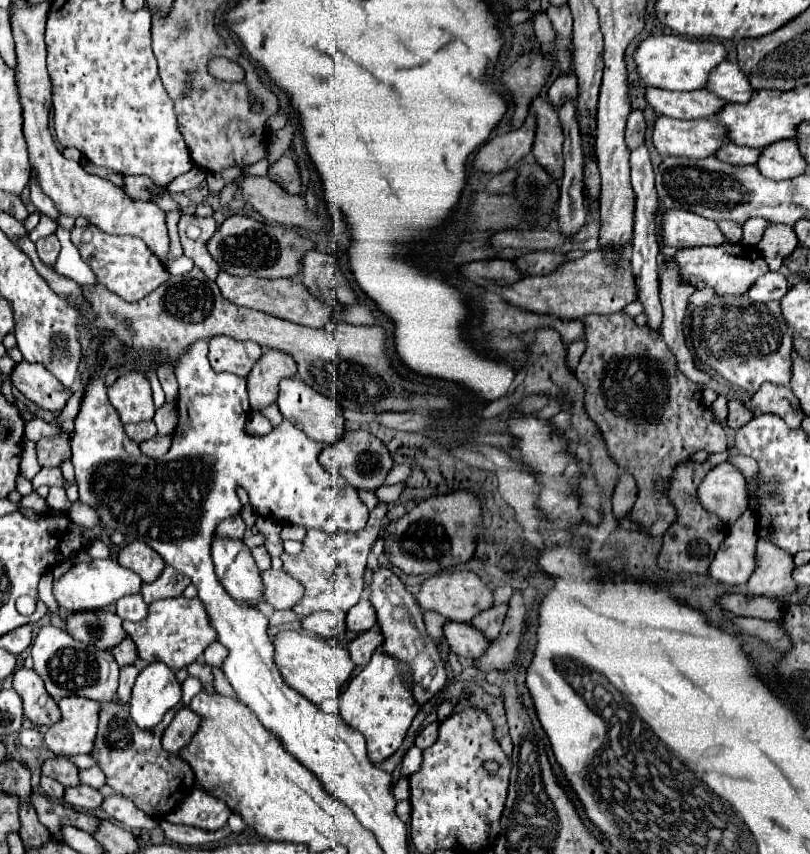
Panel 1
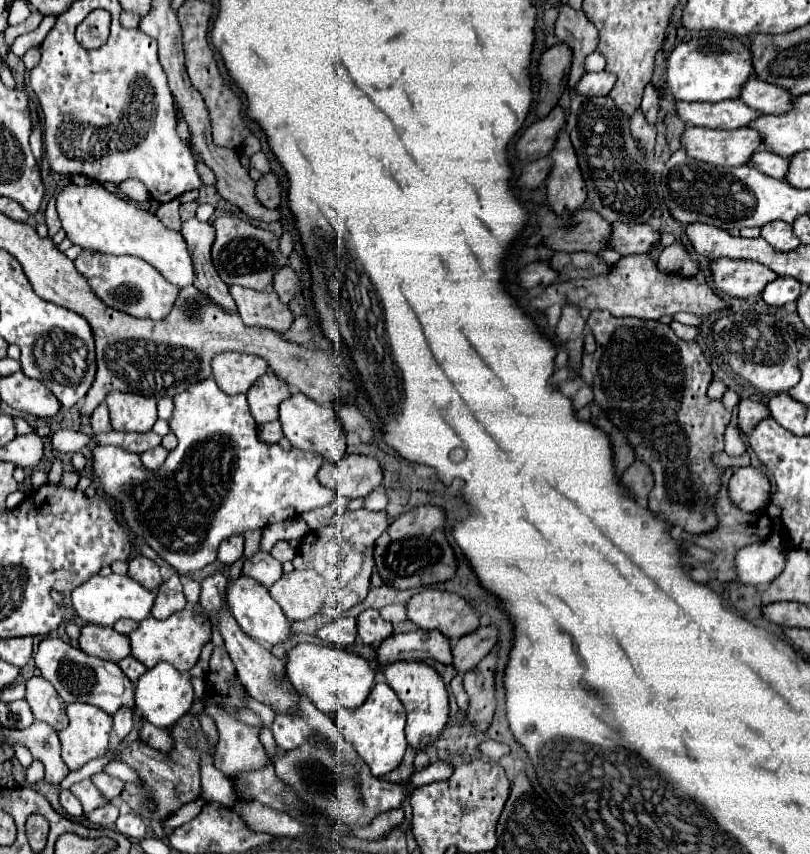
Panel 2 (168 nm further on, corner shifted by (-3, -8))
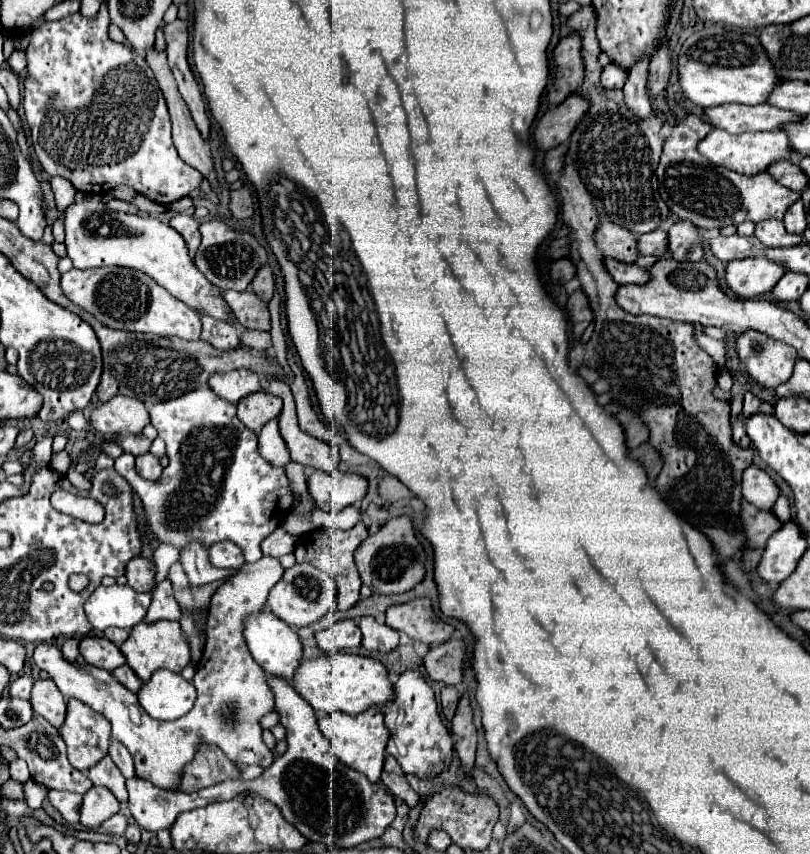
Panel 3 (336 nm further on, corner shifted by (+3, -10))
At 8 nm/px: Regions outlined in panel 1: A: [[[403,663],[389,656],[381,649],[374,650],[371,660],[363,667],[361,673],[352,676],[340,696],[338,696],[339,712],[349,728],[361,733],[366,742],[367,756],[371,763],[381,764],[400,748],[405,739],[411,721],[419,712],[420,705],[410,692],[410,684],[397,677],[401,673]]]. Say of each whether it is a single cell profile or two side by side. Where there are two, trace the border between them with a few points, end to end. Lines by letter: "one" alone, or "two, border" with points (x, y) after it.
A: one

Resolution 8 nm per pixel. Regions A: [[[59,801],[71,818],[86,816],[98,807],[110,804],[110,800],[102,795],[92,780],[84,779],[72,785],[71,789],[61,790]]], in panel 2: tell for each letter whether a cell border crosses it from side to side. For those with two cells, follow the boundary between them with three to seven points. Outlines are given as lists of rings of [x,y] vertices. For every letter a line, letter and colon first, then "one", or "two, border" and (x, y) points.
A: two, border (68, 790), (79, 800), (83, 814)

